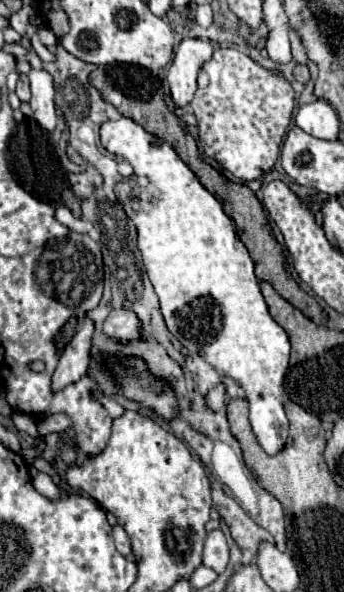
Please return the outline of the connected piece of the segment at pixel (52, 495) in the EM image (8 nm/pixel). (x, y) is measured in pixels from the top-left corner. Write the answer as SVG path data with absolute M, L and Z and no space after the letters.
M37 473L33 483L35 483L35 489L39 493L43 493L45 497L49 497L49 499L57 499L59 497L59 487L51 481L51 477L47 473Z

